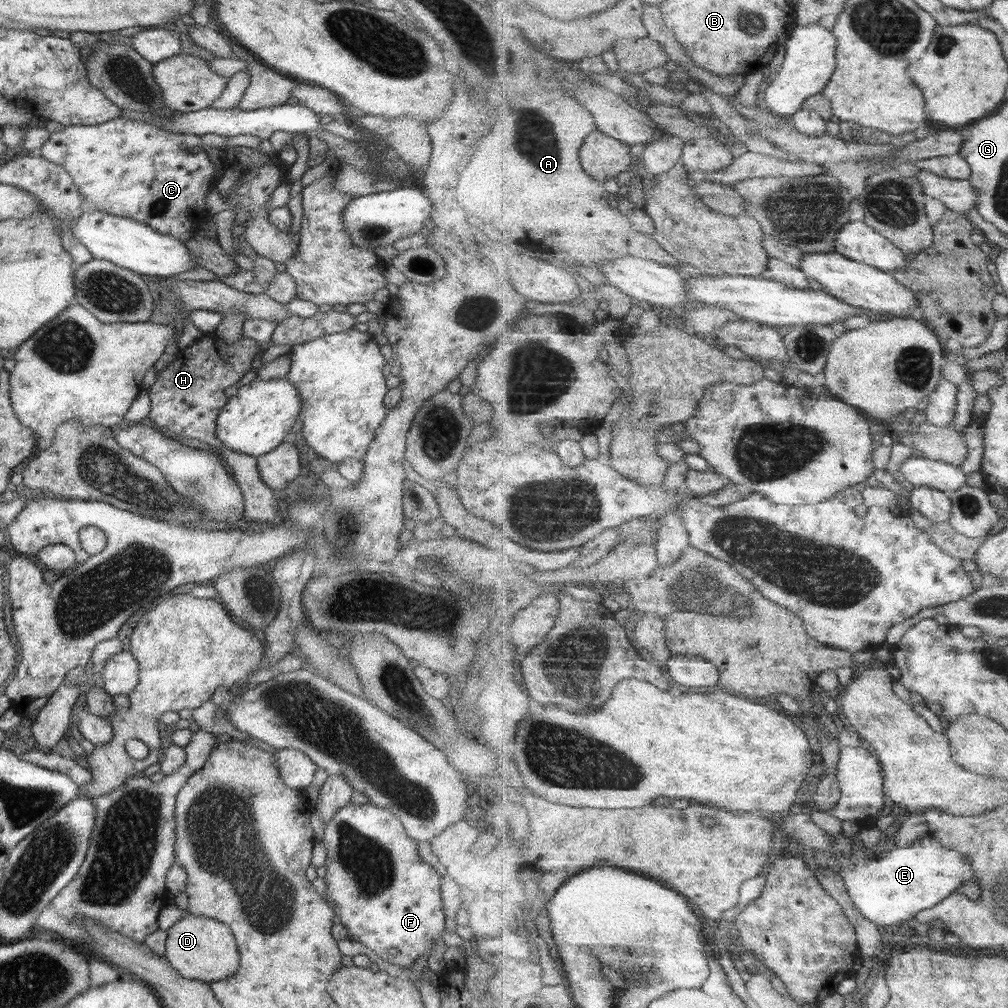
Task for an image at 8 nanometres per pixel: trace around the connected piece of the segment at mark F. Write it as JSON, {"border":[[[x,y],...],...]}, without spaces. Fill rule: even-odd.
{"border":[[[351,799],[345,802],[344,805],[341,805],[338,809],[335,809],[334,813],[329,817],[329,820],[324,824],[321,843],[326,850],[326,859],[324,862],[326,873],[324,875],[324,880],[327,889],[324,897],[334,906],[339,922],[349,931],[348,938],[362,944],[363,948],[365,947],[371,952],[374,952],[376,956],[383,961],[386,961],[389,964],[397,964],[397,966],[403,968],[411,967],[417,957],[428,954],[429,950],[433,947],[433,944],[440,939],[440,936],[444,931],[443,905],[442,900],[439,897],[439,874],[429,865],[429,863],[424,862],[419,855],[417,855],[418,842],[405,832],[401,821],[392,811],[378,807],[371,802],[357,804]],[[391,948],[397,951],[395,956],[387,954],[387,950]]]}

